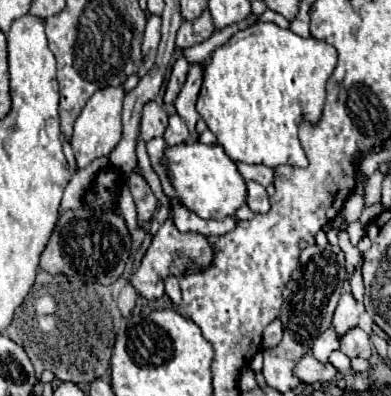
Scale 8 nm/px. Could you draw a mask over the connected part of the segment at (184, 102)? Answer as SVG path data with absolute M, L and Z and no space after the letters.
M198 62L198 64L192 64L190 66L190 72L188 72L188 80L182 88L182 92L178 94L174 106L178 110L178 114L186 120L190 132L194 130L196 122L198 122L198 112L196 112L196 98L198 98L198 92L200 92L200 86L202 86L202 70L204 70L204 62Z

